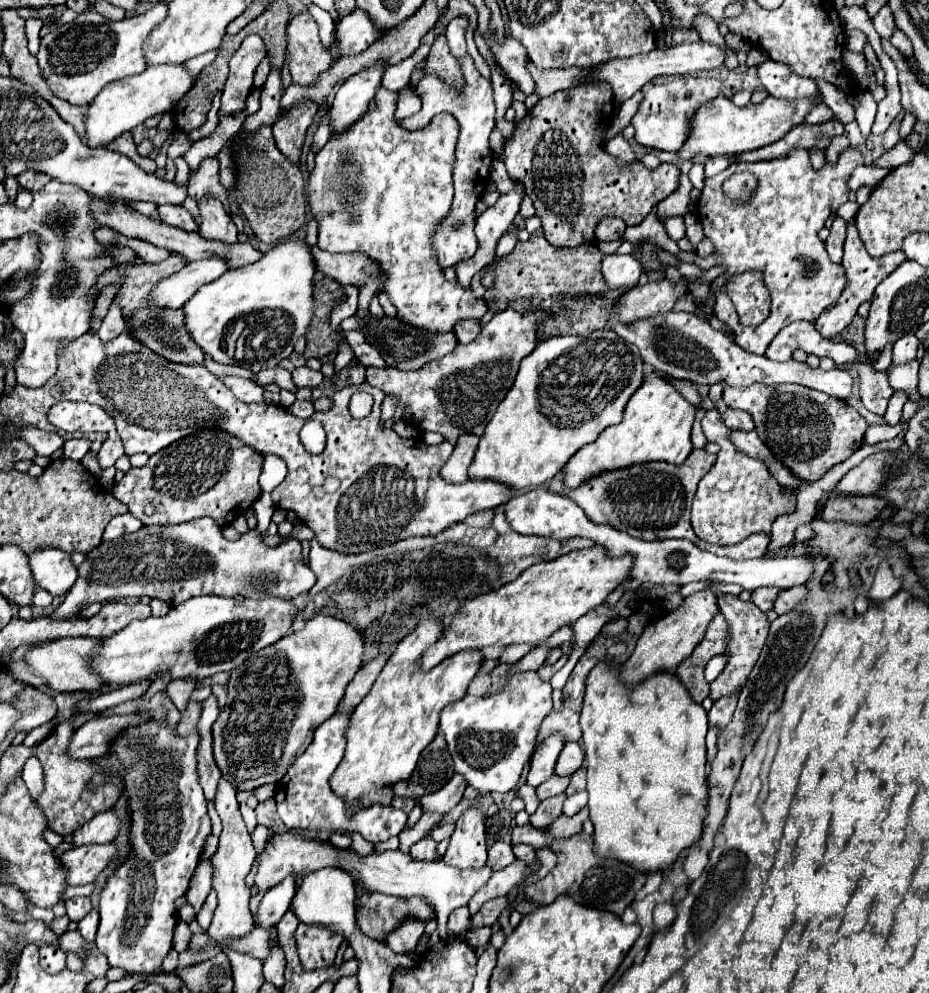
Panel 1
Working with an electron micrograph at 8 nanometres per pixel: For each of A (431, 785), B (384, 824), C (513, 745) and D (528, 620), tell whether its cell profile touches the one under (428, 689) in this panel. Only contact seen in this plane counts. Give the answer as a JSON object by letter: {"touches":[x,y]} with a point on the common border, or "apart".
{"A":{"touches":[414,767]},"B":{"touches":[334,773]},"C":{"touches":[445,706]},"D":{"touches":[446,657]}}

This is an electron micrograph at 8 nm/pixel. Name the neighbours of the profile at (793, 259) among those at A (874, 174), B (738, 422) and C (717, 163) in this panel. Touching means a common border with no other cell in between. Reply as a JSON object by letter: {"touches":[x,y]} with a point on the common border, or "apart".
{"A":{"touches":[850,175]},"B":"apart","C":{"touches":[720,171]}}

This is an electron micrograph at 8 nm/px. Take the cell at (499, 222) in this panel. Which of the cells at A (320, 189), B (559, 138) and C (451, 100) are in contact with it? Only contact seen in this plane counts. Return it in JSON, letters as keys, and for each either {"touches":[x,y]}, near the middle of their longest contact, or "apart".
{"A":{"touches":[462,283]},"B":{"touches":[523,187]},"C":{"touches":[476,243]}}

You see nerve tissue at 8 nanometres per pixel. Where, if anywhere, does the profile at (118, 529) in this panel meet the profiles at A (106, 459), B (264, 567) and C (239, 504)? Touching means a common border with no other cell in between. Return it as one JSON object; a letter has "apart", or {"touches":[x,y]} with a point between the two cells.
{"A":"apart","B":{"touches":[123,535]},"C":{"touches":[135,517]}}

